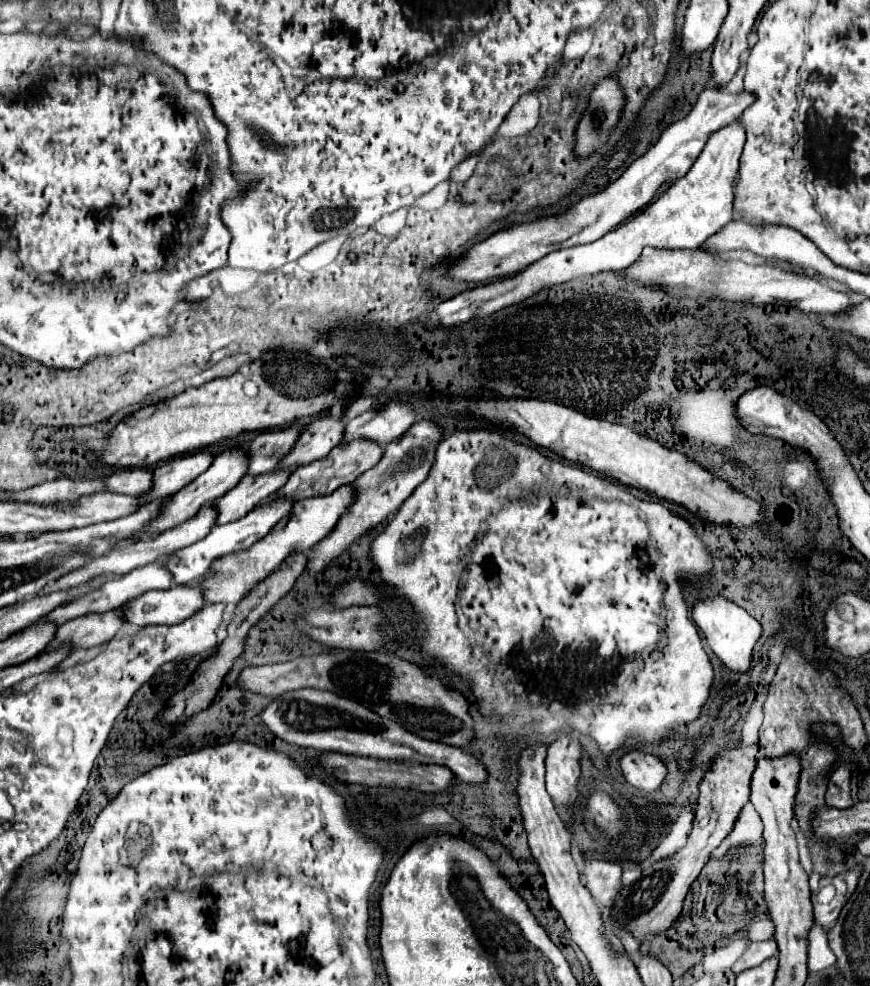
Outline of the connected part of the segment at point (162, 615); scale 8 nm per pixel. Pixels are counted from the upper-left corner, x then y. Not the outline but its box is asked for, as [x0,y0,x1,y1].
[123,585,203,625]

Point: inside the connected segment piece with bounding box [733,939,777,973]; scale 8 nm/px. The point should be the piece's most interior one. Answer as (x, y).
(756, 952)

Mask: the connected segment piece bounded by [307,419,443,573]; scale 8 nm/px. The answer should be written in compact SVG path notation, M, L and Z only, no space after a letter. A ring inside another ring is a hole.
M421 419L421 421L415 421L411 425L411 429L407 433L403 433L403 437L397 437L395 441L387 443L383 459L373 469L369 469L367 473L357 477L357 481L355 481L355 489L357 489L355 505L351 505L349 513L345 513L345 517L341 517L335 531L327 539L323 539L315 547L315 551L309 555L307 565L309 565L311 573L323 571L355 539L359 539L369 529L379 527L389 517L389 513L393 513L395 509L399 509L403 505L403 501L415 491L415 487L423 479L427 479L427 473L433 467L435 451L437 451L441 437L443 437L443 429L433 419Z

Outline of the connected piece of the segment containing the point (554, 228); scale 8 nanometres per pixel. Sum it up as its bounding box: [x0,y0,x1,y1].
[451,85,755,281]

